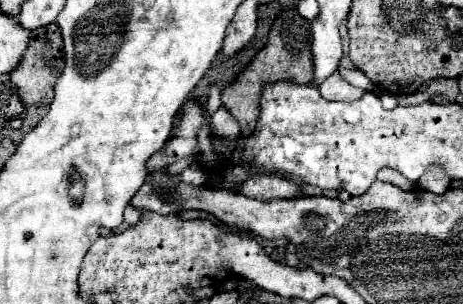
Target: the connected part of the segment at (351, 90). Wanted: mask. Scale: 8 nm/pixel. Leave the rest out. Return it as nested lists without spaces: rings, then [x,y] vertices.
[[[331,75],[319,86],[319,91],[324,99],[332,99],[332,101],[356,101],[364,95],[362,89],[358,89],[351,84],[339,84],[339,80],[335,79],[335,75]]]

